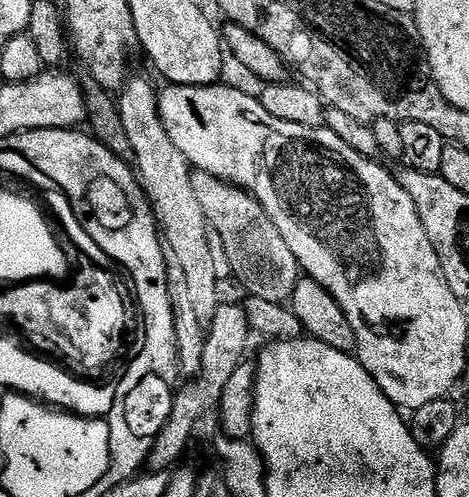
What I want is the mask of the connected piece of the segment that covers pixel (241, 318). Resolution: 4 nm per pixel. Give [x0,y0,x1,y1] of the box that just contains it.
[149,304,252,471]

